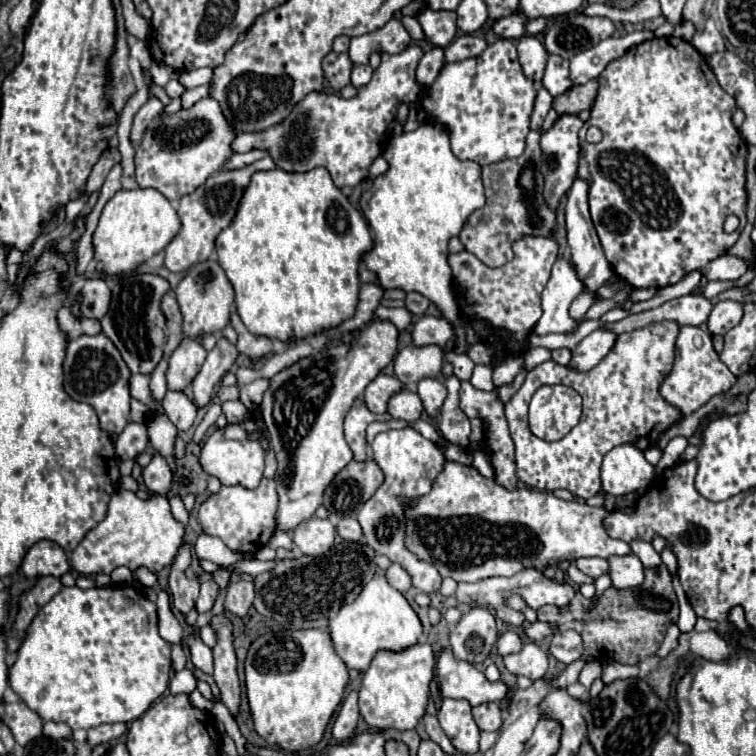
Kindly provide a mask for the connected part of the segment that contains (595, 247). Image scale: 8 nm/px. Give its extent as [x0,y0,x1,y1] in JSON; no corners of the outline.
[565,179,615,293]

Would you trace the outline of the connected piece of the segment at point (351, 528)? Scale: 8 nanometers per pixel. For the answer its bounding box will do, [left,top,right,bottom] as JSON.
[337,517,363,541]

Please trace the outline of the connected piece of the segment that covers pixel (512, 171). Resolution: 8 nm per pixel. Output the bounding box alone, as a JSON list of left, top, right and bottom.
[459,131,557,267]

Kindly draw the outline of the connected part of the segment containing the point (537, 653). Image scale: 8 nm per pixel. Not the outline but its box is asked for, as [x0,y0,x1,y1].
[503,643,547,681]

